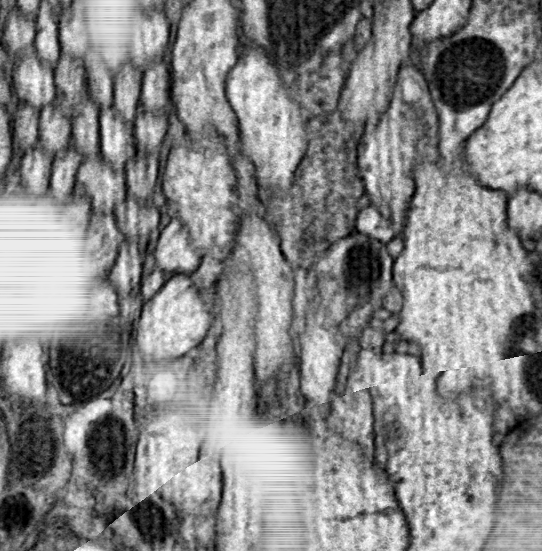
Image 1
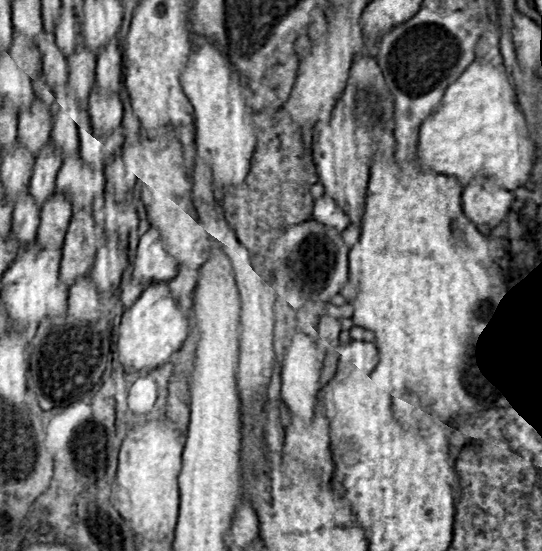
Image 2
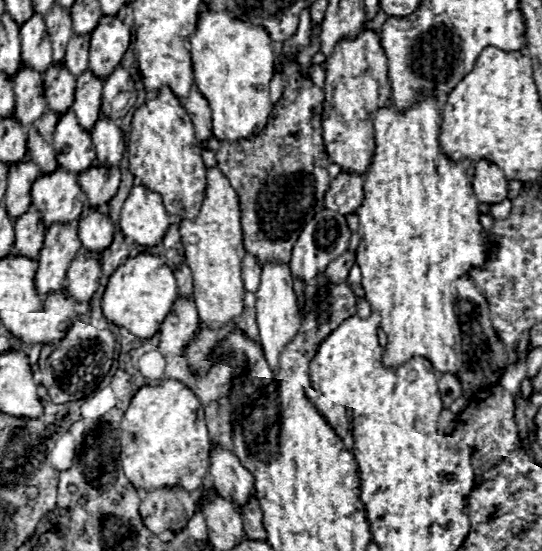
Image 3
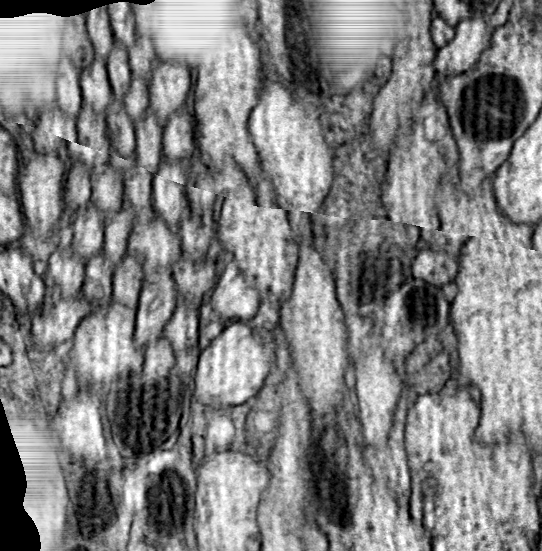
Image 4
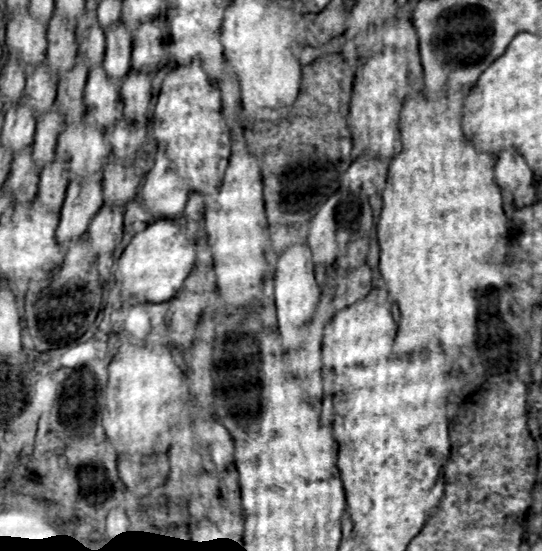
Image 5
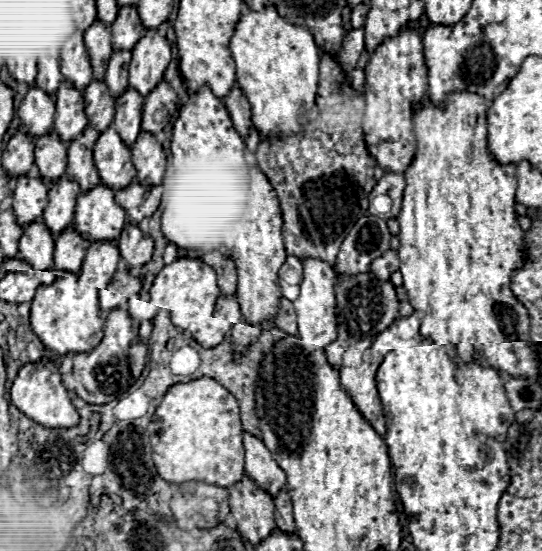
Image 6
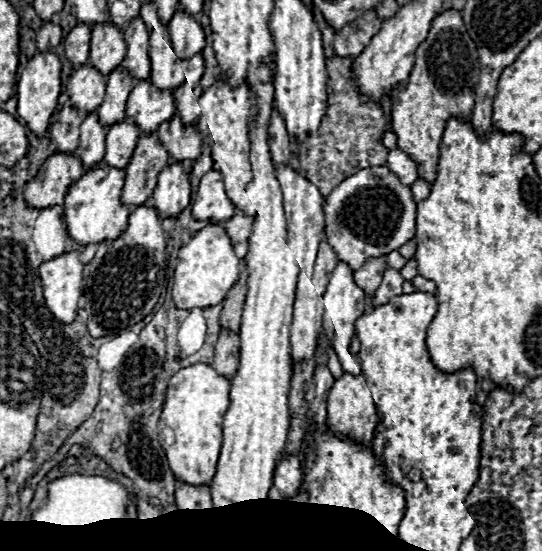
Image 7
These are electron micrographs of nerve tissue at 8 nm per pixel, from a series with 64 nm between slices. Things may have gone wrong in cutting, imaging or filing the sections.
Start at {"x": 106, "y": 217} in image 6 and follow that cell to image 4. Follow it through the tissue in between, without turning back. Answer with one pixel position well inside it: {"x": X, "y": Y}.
{"x": 158, "y": 246}

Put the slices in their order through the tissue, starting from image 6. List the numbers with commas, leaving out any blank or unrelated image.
6, 3, 5, 4, 1, 2, 7

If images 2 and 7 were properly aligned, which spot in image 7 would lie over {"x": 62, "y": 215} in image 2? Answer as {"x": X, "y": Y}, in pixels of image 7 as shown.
{"x": 127, "y": 145}

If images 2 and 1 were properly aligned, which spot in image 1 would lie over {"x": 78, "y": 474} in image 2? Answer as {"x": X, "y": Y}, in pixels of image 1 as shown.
{"x": 96, "y": 467}

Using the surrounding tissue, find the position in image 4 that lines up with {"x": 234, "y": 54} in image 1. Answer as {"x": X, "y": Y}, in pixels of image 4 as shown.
{"x": 255, "y": 95}

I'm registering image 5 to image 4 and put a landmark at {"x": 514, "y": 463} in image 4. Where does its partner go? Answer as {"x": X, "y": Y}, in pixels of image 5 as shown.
{"x": 427, "y": 383}

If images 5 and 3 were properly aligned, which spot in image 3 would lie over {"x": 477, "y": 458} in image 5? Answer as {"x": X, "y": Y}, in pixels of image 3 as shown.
{"x": 500, "y": 484}

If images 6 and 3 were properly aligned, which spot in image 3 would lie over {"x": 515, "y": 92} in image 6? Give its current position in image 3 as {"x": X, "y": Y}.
{"x": 474, "y": 83}

